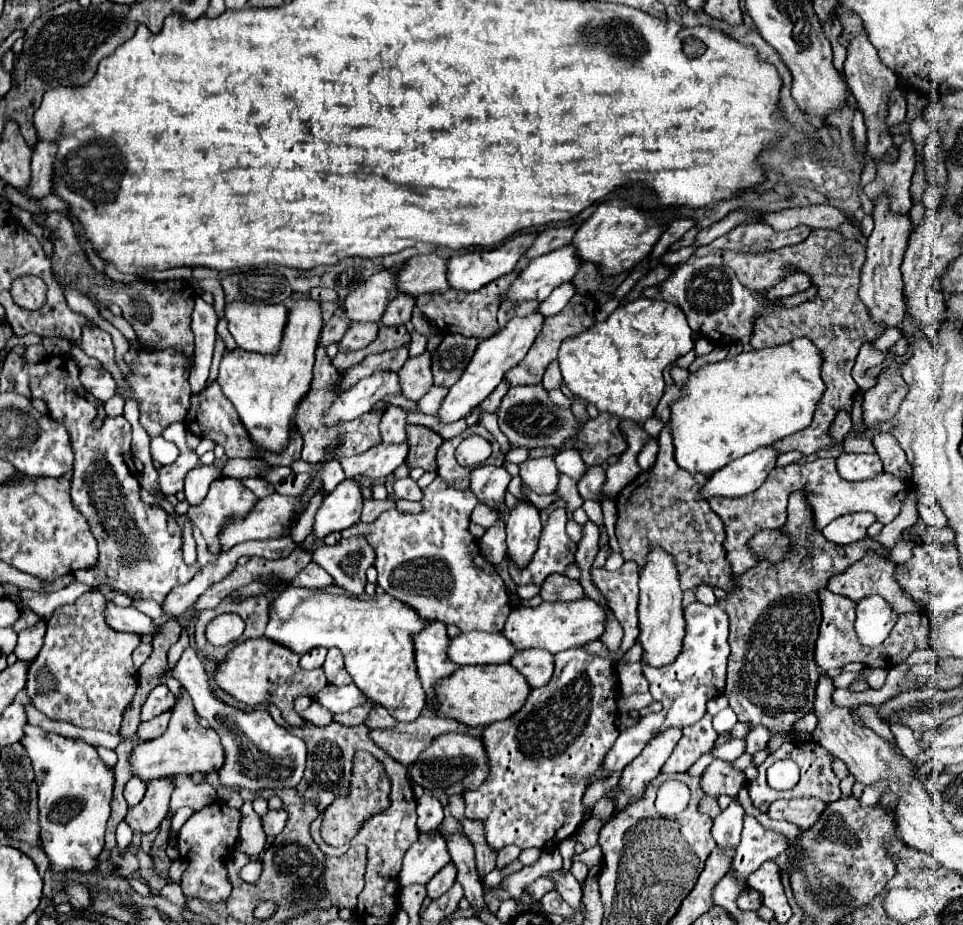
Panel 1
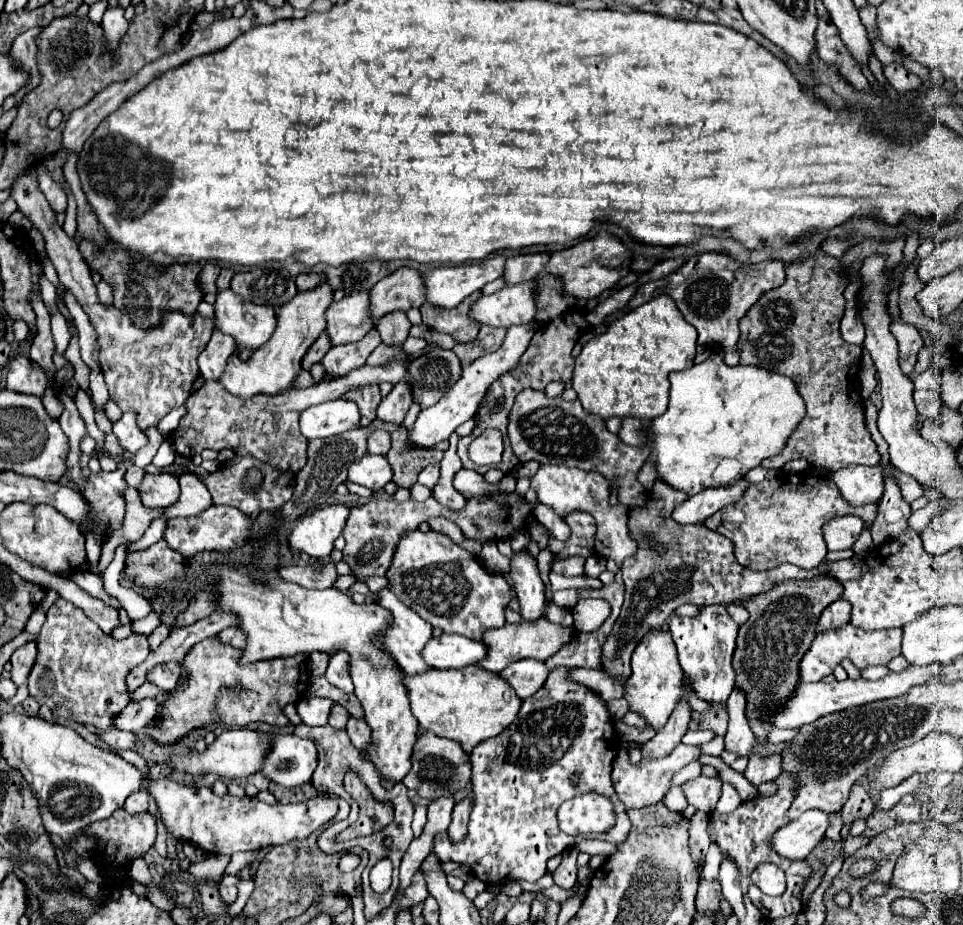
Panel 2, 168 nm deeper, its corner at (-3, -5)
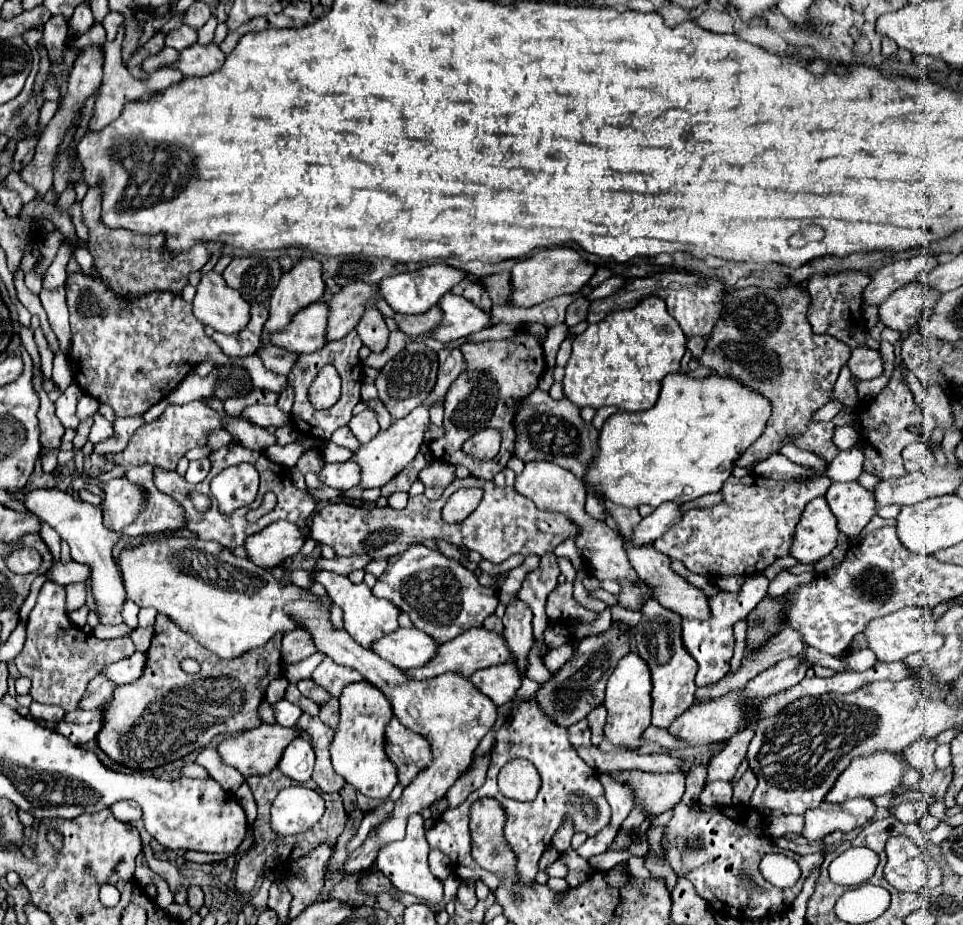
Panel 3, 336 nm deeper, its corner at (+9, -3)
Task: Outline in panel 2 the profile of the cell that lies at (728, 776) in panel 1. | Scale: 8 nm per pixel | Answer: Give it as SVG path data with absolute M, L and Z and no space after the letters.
M699 776L695 780L687 780L683 784L683 792L685 798L691 806L695 806L697 810L703 810L707 814L711 814L719 802L721 796L721 786L723 780L721 778L707 778L707 776Z

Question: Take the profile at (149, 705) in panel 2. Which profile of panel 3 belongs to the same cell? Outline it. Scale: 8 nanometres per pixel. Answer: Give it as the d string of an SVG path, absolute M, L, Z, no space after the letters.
M71 710L57 722L55 732L63 734L71 744L83 744L95 738L103 720L103 710Z

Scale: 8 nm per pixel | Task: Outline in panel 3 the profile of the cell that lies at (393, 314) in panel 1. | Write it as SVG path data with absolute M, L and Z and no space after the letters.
M371 302L363 304L363 316L361 316L361 320L357 322L355 330L357 330L359 338L361 338L361 342L363 342L371 352L379 354L379 352L385 350L387 338L389 338L389 330L387 330L387 326L385 326L385 322L383 322L381 312L379 312L375 306L371 306Z

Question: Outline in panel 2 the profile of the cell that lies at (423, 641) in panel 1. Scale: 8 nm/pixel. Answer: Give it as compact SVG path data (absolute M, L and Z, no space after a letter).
M383 588L383 590L379 592L379 604L385 606L387 610L391 610L395 620L393 620L391 630L387 630L385 640L383 640L383 638L377 638L375 644L383 646L383 650L389 652L389 654L395 658L395 662L397 662L407 674L419 676L419 674L429 672L431 666L423 660L421 652L423 652L425 644L433 638L433 628L431 628L431 624L427 624L417 612L411 612L411 608L407 608L405 604L399 604L399 600L395 600L395 596L391 596L391 592L387 592L387 588Z

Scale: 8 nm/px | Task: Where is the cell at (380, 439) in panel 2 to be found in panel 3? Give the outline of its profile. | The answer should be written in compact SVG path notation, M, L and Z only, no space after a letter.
M347 426L335 430L333 436L331 436L331 442L335 442L337 446L345 446L345 448L349 448L353 452L359 448L359 442L355 442L355 438L351 438L351 432L347 430Z

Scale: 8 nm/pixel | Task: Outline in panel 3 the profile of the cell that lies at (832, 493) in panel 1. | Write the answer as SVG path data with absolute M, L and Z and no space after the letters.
M757 474L743 478L731 476L721 488L723 500L719 504L687 510L671 530L653 542L653 548L683 562L689 572L703 576L759 574L777 558L787 556L787 546L791 546L791 536L805 504L823 496L829 484L831 480L827 476L791 482L775 482Z

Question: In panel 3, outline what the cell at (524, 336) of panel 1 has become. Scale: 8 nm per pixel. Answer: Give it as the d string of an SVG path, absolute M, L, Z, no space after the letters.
M419 406L411 414L407 414L407 418L393 422L387 430L379 430L371 442L367 442L357 450L355 462L359 464L361 470L361 482L357 484L357 488L361 490L381 488L387 482L391 482L391 478L395 478L395 474L399 474L417 456L427 428L429 428L429 406Z

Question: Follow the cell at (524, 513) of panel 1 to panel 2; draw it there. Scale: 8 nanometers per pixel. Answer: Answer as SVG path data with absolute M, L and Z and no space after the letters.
M527 548L513 554L509 574L515 582L515 592L521 604L523 620L541 618L545 606L545 584L539 576L537 560L529 554Z

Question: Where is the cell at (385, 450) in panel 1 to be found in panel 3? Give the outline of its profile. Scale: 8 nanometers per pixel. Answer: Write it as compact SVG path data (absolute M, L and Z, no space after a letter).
M355 460L325 464L317 476L325 486L331 486L335 490L349 490L359 484L359 468L355 466Z

